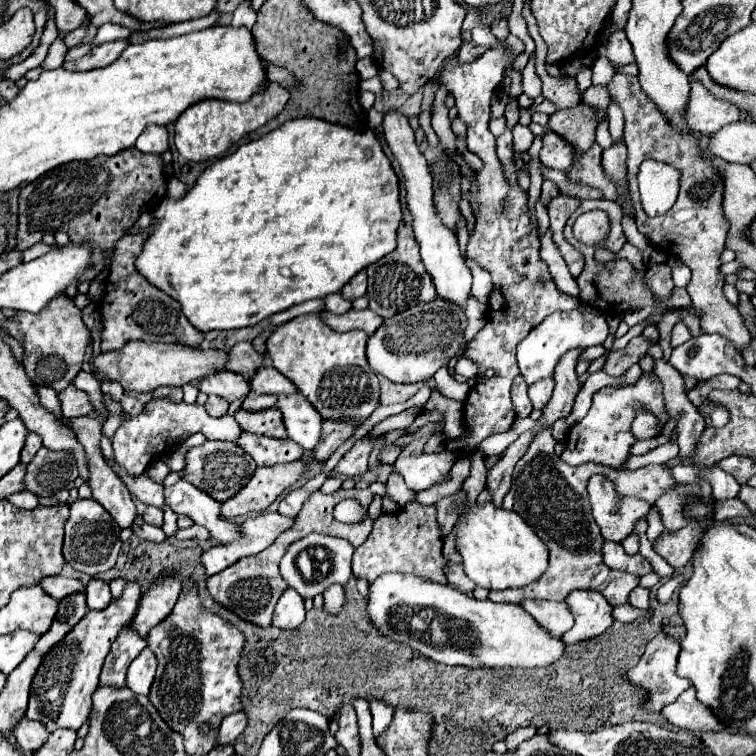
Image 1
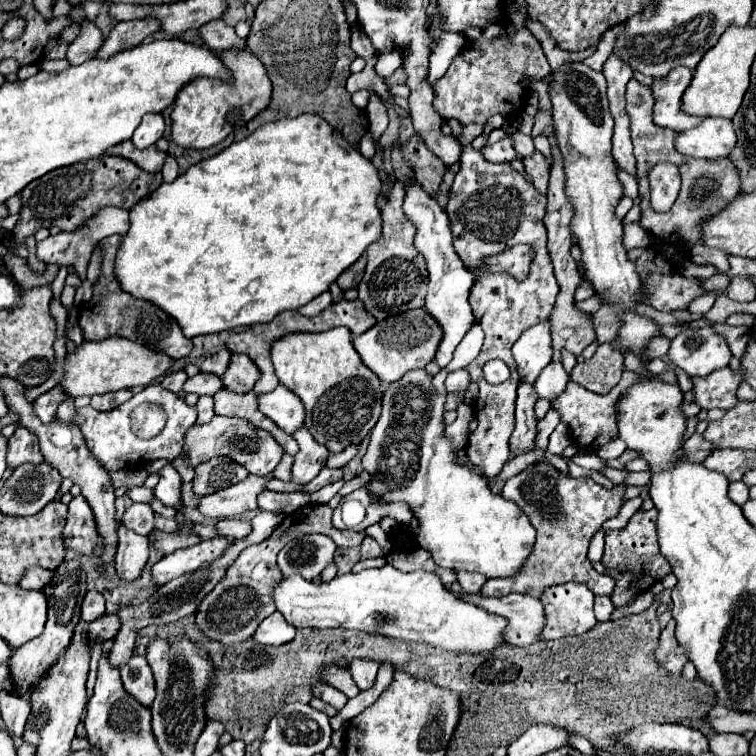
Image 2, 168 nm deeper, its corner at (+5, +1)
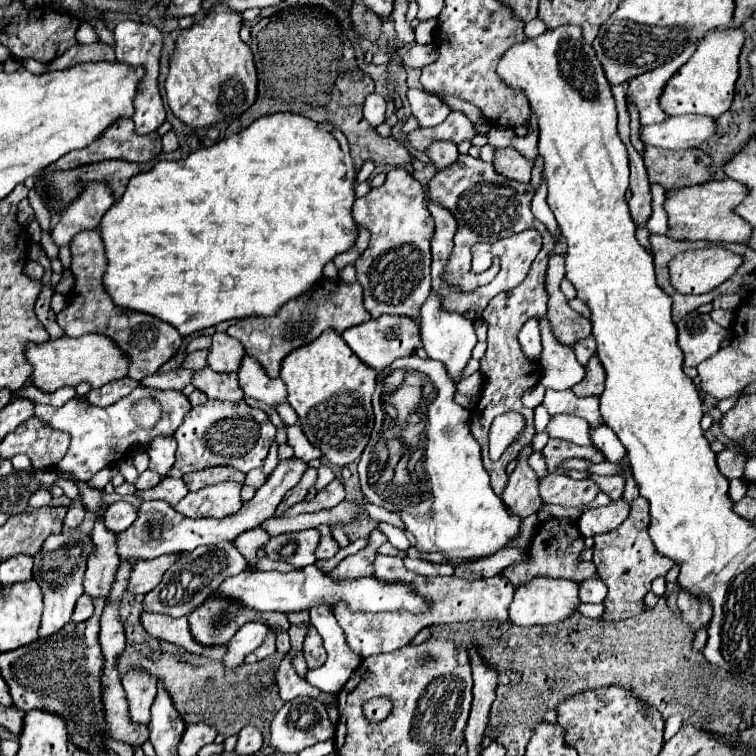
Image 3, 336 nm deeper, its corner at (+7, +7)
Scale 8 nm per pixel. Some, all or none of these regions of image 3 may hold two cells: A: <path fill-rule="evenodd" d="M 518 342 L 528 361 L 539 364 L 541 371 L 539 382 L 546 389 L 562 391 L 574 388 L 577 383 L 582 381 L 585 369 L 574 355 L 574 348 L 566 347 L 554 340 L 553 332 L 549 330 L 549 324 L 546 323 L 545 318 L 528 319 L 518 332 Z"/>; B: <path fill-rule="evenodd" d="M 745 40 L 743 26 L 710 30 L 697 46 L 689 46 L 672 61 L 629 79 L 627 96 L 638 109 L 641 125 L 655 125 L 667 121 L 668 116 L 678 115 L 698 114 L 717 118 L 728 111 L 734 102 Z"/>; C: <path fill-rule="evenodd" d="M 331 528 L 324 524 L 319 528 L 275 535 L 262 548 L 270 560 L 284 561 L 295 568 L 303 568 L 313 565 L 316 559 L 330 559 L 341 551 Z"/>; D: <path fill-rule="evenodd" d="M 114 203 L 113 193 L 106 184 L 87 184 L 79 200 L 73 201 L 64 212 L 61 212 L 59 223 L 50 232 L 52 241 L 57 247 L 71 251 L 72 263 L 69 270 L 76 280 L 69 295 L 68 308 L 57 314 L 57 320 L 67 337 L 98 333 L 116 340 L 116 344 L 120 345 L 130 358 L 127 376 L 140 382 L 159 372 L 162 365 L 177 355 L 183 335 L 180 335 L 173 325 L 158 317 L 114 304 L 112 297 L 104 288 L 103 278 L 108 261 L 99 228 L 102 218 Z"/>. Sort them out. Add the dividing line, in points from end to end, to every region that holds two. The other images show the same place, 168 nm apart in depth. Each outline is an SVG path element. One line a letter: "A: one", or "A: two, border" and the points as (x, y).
A: two, border (539, 318), (538, 324), (542, 347), (538, 362)
B: two, border (697, 46), (687, 61), (665, 84), (664, 90), (661, 93), (660, 107), (669, 115)
C: two, border (317, 528), (319, 542), (314, 552), (317, 558)
D: two, border (98, 229), (80, 231), (72, 239), (68, 248)

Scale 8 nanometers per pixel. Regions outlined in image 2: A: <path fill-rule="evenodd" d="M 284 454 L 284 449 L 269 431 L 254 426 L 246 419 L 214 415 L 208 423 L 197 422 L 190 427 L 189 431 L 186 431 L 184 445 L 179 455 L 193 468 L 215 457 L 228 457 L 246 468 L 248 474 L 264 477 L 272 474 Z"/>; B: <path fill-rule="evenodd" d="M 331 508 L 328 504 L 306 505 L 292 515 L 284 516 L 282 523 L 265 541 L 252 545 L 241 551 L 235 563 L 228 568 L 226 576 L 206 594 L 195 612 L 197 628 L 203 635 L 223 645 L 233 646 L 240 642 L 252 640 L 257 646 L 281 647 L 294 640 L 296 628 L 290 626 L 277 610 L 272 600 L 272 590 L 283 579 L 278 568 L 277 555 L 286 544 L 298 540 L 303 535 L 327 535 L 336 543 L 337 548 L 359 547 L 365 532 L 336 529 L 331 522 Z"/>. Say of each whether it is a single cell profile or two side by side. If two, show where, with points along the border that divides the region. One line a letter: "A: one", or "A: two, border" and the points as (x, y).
A: one
B: two, border (275, 611), (270, 613), (257, 626), (251, 634), (251, 639)

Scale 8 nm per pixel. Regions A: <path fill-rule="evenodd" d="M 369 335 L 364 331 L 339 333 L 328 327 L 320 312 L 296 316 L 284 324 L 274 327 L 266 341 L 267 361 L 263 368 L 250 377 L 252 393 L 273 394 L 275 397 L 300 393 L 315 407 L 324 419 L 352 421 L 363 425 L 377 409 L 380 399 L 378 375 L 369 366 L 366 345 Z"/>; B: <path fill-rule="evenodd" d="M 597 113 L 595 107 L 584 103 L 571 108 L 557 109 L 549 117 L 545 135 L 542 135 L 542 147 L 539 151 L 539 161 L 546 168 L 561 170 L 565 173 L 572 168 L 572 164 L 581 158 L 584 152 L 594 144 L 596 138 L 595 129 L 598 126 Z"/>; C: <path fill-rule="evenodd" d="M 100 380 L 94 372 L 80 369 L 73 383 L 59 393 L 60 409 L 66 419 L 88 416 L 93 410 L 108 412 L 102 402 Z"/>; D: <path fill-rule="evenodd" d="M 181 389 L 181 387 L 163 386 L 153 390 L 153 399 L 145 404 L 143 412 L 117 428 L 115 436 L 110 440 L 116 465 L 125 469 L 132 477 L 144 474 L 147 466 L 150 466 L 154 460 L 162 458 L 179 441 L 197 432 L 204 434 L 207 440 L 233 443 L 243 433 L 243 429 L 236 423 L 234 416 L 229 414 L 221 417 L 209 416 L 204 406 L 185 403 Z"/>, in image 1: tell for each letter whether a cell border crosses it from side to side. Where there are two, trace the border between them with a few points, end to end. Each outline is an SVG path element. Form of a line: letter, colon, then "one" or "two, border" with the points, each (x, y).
A: two, border (267, 360), (284, 375), (299, 392)
B: two, border (547, 127), (564, 138), (571, 145), (577, 157)
C: two, border (73, 382), (76, 387), (86, 392), (94, 409)
D: two, border (153, 399), (166, 398), (171, 401), (183, 402)

